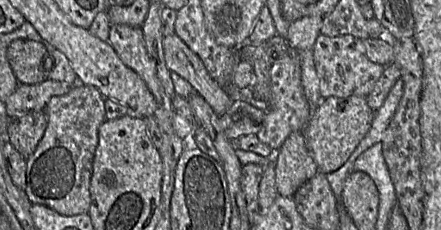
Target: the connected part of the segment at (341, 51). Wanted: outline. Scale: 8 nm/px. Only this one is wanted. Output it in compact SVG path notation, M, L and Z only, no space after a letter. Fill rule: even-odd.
M320 34L317 37L312 50L322 99L351 96L366 98L384 72L385 66L370 61L364 53L357 50L357 40L352 35L328 37Z

